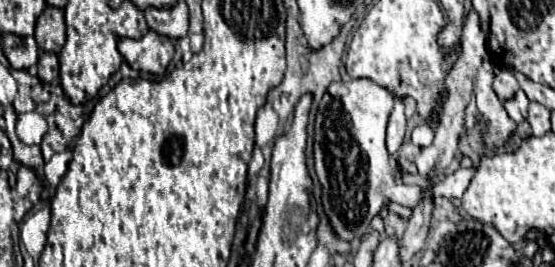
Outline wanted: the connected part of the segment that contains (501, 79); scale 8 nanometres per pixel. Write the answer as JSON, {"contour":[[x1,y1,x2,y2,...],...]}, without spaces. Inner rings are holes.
{"contour":[[502,70,502,72,494,78,494,90,496,90,498,98,502,98,502,100,504,100,504,98,512,98,518,88,520,88,520,86,518,86,516,78,514,78,508,70]]}

